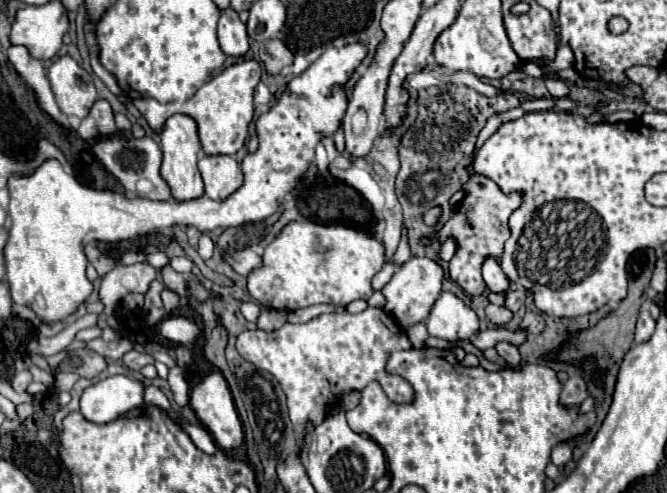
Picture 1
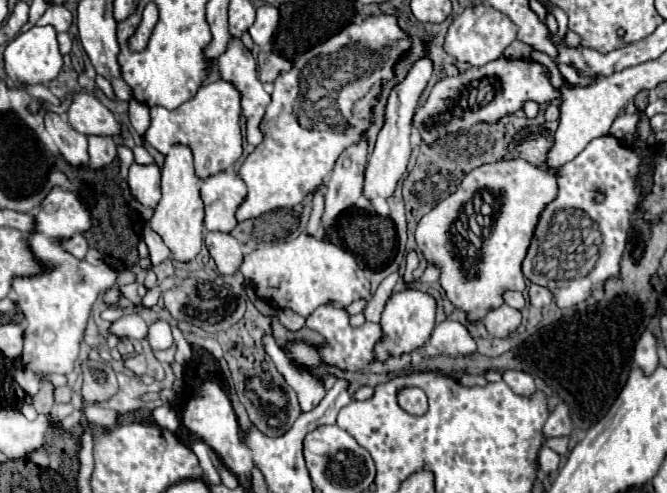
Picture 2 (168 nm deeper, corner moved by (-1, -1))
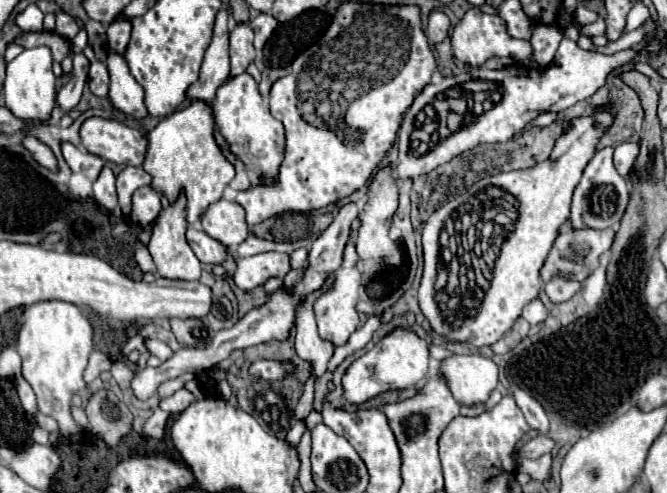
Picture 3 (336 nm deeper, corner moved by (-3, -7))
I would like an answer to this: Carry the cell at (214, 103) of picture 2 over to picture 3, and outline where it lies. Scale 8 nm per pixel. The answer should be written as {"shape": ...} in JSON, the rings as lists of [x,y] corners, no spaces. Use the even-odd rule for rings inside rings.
{"shape":[[[190,101],[184,109],[178,109],[176,113],[160,119],[160,123],[148,133],[148,151],[146,151],[146,159],[142,165],[152,177],[152,187],[158,193],[164,193],[168,197],[168,201],[174,201],[180,193],[180,189],[186,191],[188,197],[188,223],[194,223],[210,203],[216,203],[222,197],[224,187],[234,179],[236,171],[234,165],[228,161],[224,149],[218,145],[216,137],[214,137],[214,111],[212,105],[204,105],[204,101]]]}

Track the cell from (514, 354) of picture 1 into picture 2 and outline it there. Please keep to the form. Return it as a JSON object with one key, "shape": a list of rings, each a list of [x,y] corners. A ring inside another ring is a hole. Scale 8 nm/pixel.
{"shape":[[[504,371],[504,383],[520,397],[532,397],[536,393],[536,385],[532,375],[524,371]]]}

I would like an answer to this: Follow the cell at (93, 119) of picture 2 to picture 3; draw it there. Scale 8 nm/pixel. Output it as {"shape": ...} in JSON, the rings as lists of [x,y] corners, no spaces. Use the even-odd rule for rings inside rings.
{"shape":[[[98,115],[88,117],[80,125],[80,139],[90,153],[104,161],[124,165],[142,165],[148,147],[148,139],[142,131]]]}

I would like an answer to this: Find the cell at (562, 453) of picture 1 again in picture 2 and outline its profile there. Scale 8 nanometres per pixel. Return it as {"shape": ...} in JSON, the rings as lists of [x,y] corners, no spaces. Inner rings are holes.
{"shape":[[[546,445],[538,451],[538,459],[536,459],[536,467],[544,473],[552,473],[558,469],[558,463],[560,463],[560,455],[554,453],[552,449],[548,449]]]}

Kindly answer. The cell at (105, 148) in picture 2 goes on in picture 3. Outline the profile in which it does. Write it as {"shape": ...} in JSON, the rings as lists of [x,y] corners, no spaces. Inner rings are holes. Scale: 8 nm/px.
{"shape":[[[108,165],[102,167],[98,179],[94,181],[94,199],[106,207],[108,211],[114,211],[118,207],[116,199],[116,177]]]}

